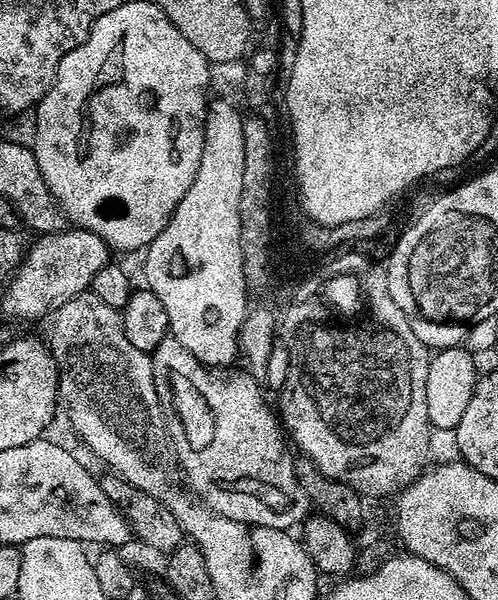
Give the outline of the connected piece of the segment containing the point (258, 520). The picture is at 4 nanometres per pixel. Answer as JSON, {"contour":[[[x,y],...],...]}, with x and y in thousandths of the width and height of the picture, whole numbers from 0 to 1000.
{"contour":[[[492,617],[470,622],[460,633],[440,633],[432,618],[420,627],[402,620],[402,633],[418,633],[418,640],[402,640],[400,653],[418,647],[434,693],[434,730],[426,750],[402,757],[402,783],[390,780],[386,790],[365,790],[376,818],[434,860],[510,880],[586,883],[592,873],[608,875],[622,858],[622,835],[594,795],[588,762],[578,762],[580,742],[564,702],[522,655],[526,640]]]}

